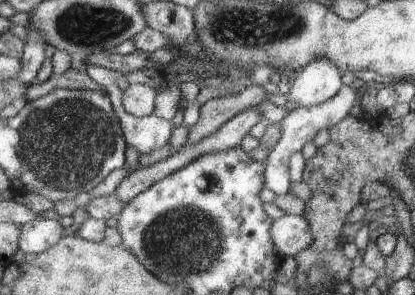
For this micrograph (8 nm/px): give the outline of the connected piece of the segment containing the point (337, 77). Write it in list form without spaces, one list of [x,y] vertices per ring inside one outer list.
[[[317,59],[294,80],[287,95],[295,100],[299,107],[318,107],[335,98],[345,87],[343,71],[337,62],[329,59]]]

